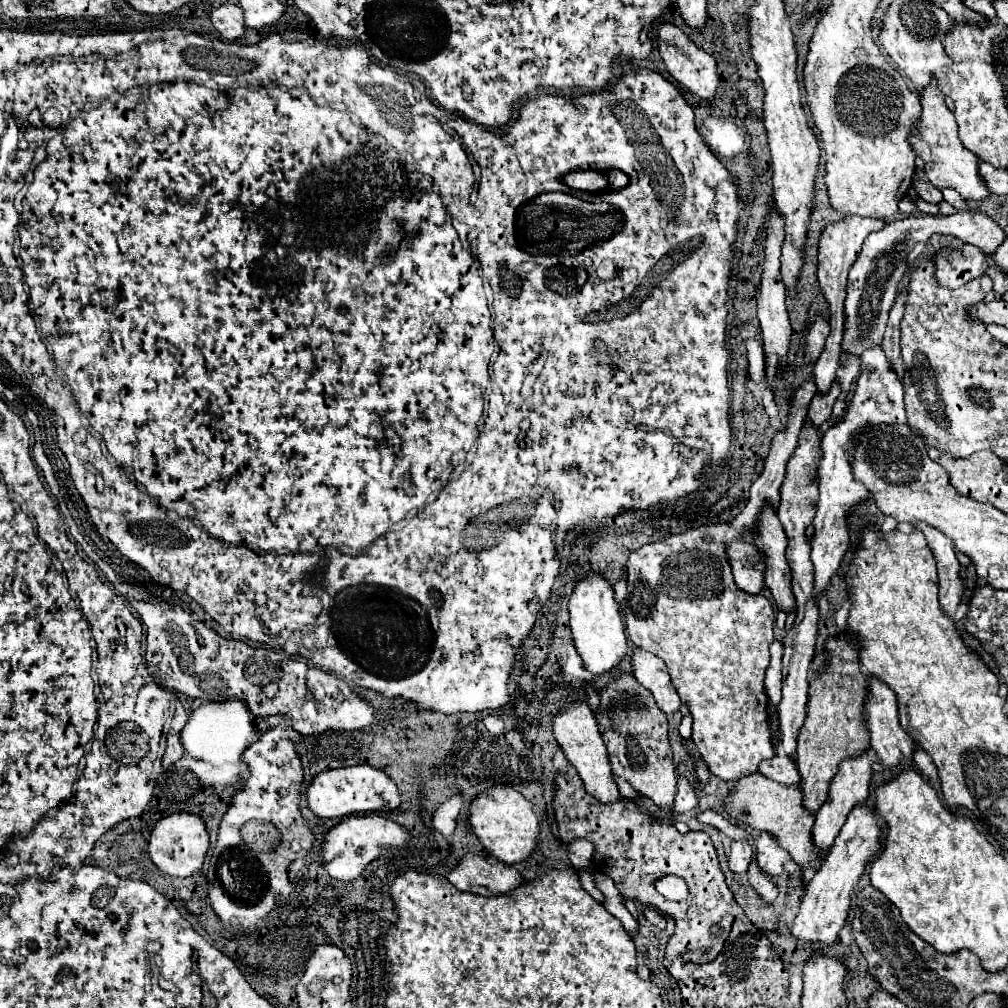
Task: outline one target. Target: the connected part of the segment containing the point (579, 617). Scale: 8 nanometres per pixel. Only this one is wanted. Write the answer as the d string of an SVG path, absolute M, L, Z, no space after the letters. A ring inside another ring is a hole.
M590 574L584 582L576 586L574 594L570 596L570 628L576 650L592 676L602 676L618 670L618 666L630 652L624 622L614 602L614 590L598 574Z

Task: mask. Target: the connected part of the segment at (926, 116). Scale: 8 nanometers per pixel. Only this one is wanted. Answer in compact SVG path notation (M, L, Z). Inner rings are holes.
M932 82L928 88L922 90L920 102L922 102L922 120L916 128L916 132L912 132L910 144L912 144L912 150L926 162L924 172L926 172L928 180L938 190L944 190L944 188L956 190L964 200L978 200L978 202L986 200L990 196L990 192L978 172L980 160L960 142L958 124L954 120L954 114L946 108L944 96L936 88L936 82Z

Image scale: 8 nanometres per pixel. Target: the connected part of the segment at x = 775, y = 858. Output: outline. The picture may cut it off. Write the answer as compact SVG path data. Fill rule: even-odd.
M766 832L758 836L756 850L762 872L768 872L772 876L780 876L784 872L784 864L792 860L792 856L788 856L788 852L784 852L784 848L780 848L780 844L776 844L776 840L772 840L772 836L768 836Z

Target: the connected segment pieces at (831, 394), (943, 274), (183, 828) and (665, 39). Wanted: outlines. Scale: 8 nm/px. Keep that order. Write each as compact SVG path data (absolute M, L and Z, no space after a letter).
M838 380L832 382L832 388L824 396L820 396L820 392L816 392L816 396L810 402L810 410L808 410L808 418L816 426L820 426L832 414L832 406L838 400L840 392L842 392L842 388L840 388L840 382Z
M963 244L959 248L944 248L934 256L935 278L951 290L964 286L972 278L984 276L988 260L978 246Z
M178 812L178 814L158 820L158 824L154 826L152 836L150 836L148 852L150 852L152 862L164 874L186 878L194 872L200 872L208 848L210 848L210 834L208 834L208 828L206 828L206 822L202 820L202 816L190 814L190 812Z
M662 24L658 28L658 48L660 48L660 56L666 64L666 70L672 74L672 78L680 86L688 88L694 96L704 98L704 100L712 100L716 96L716 88L720 84L716 60L710 54L706 54L702 48L698 48L678 26Z

